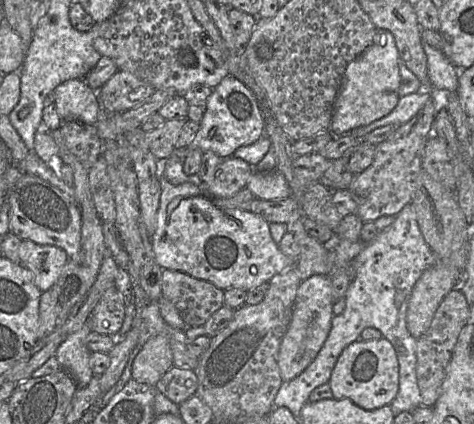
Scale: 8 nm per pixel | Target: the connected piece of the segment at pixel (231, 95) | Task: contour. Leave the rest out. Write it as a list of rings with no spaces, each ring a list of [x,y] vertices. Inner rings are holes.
[[[228,74],[212,89],[199,123],[199,130],[182,153],[188,149],[200,149],[203,152],[212,151],[226,159],[231,157],[237,148],[256,142],[263,134],[264,115],[260,103],[244,83]]]

